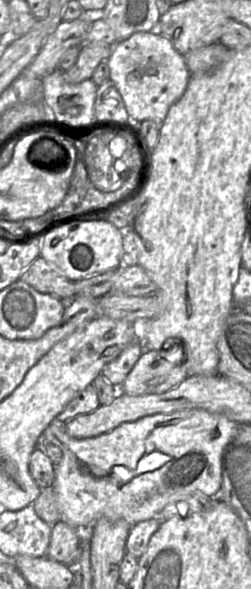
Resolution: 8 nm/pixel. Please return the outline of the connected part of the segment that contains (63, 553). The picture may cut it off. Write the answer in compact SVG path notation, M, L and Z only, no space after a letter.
M64 520L52 525L51 537L46 557L71 564L79 559L80 537L77 528Z

